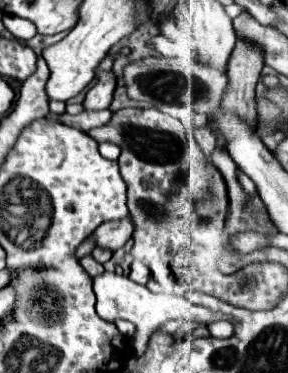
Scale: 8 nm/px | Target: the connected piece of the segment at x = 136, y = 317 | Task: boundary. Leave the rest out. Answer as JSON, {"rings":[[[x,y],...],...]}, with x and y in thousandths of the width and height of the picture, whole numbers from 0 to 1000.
{"rings":[[[365,724],[358,735],[330,740],[323,745],[323,783],[330,783],[330,799],[337,799],[337,842],[358,858],[399,863],[406,853],[427,853],[427,858],[455,858],[469,869],[472,893],[458,906],[455,930],[476,954],[500,949],[510,936],[510,912],[517,912],[531,885],[545,885],[552,874],[566,874],[594,853],[628,853],[635,847],[628,820],[608,810],[601,794],[531,788],[503,767],[469,761],[455,745],[413,740],[399,729]]]}

